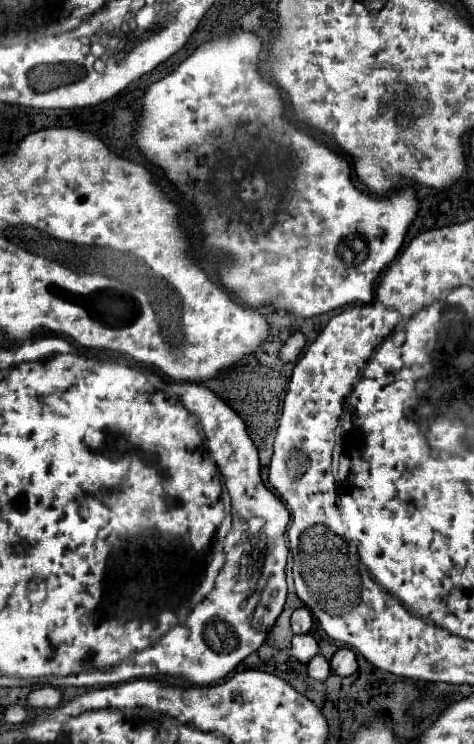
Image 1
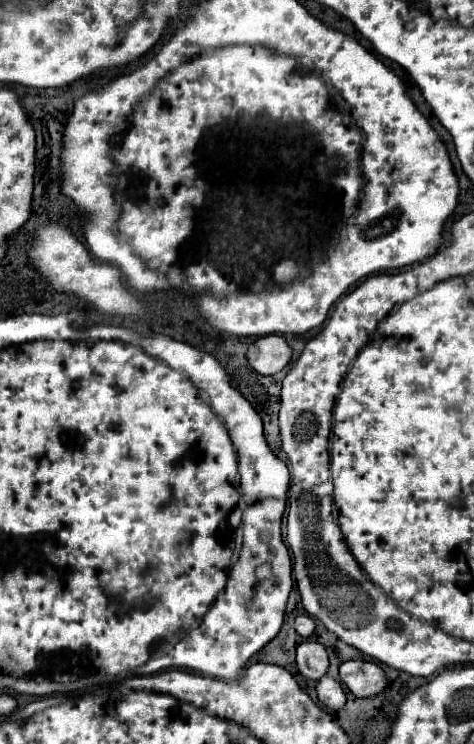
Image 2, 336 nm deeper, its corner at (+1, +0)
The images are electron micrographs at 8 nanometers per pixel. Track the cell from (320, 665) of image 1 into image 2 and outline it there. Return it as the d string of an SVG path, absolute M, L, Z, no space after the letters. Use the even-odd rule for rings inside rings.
M324 675L318 681L316 691L318 691L318 699L332 711L340 711L346 705L346 693L344 693L342 685L328 675Z

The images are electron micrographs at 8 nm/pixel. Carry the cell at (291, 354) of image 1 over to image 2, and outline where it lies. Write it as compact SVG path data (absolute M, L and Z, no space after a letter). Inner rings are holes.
M266 335L266 337L258 337L248 347L246 357L250 367L260 375L274 375L290 363L292 349L280 335Z

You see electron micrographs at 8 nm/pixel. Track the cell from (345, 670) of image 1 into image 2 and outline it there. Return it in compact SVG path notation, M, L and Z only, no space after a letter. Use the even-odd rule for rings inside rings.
M346 661L340 665L340 681L356 697L374 697L386 689L386 675L378 663Z

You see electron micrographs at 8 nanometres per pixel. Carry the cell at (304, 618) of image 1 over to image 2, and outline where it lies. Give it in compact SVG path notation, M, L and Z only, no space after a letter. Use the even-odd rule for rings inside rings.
M298 615L294 627L296 627L296 633L302 637L310 637L314 633L314 621L308 615Z

